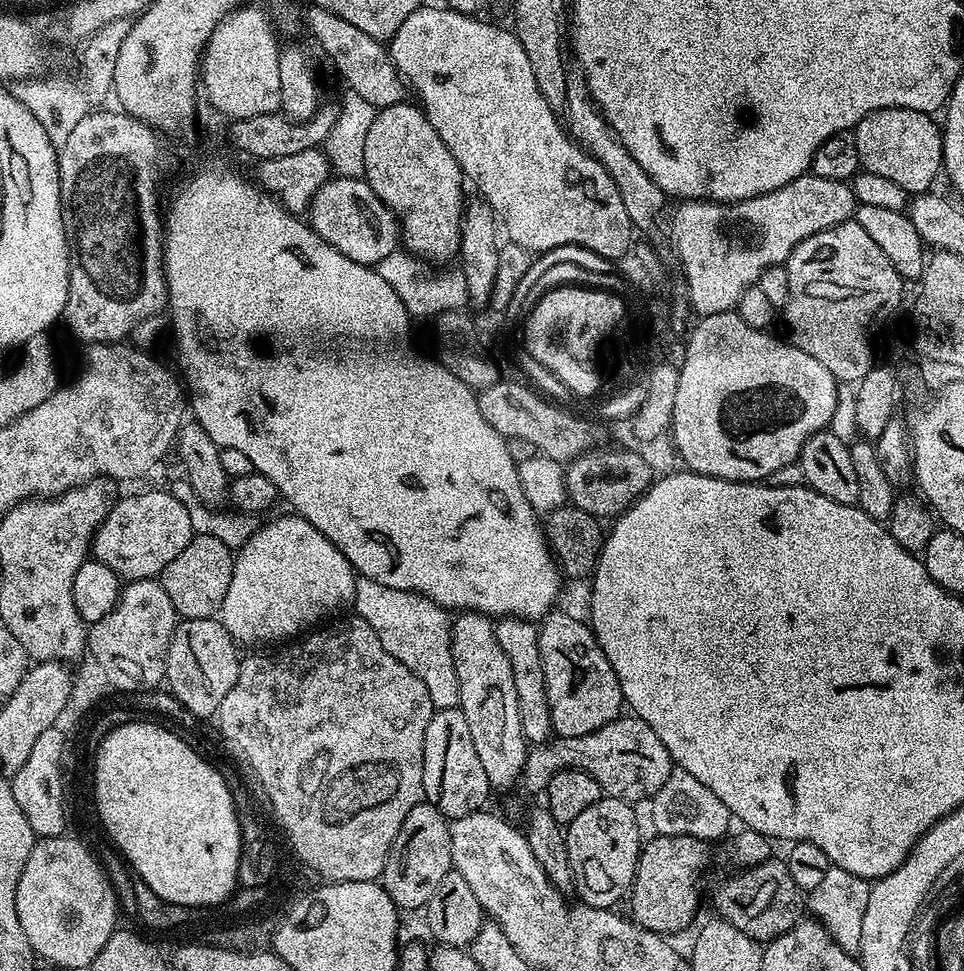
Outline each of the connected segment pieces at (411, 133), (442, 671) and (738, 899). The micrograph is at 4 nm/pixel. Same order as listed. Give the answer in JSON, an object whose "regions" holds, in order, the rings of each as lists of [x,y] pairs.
{"regions":[[[[405,102],[403,104],[395,104],[394,106],[390,106],[389,108],[382,108],[382,109],[379,109],[379,111],[377,111],[376,117],[371,123],[370,128],[366,130],[366,140],[363,143],[364,165],[362,169],[362,176],[363,176],[363,179],[368,181],[368,185],[372,187],[372,189],[374,190],[374,194],[378,194],[378,198],[382,201],[382,203],[385,204],[387,208],[391,208],[393,213],[395,213],[395,215],[398,217],[398,224],[399,224],[399,227],[402,229],[403,247],[407,249],[409,253],[411,253],[412,255],[416,257],[419,257],[421,260],[425,262],[431,262],[431,260],[446,260],[442,262],[448,262],[448,261],[451,261],[451,260],[448,260],[451,258],[451,256],[453,259],[453,257],[455,257],[457,253],[459,253],[460,251],[460,223],[463,220],[464,207],[466,203],[466,195],[464,196],[464,188],[466,189],[466,180],[465,180],[465,177],[461,173],[460,167],[458,166],[458,162],[454,158],[454,154],[450,154],[450,150],[446,146],[446,142],[442,142],[442,138],[438,138],[438,134],[434,130],[434,126],[430,126],[430,122],[428,121],[428,119],[424,117],[424,109],[417,106],[415,103],[412,103],[413,105],[411,103],[412,102]]],[[[363,578],[356,582],[355,608],[355,615],[365,620],[370,630],[374,630],[384,649],[394,654],[394,658],[398,658],[398,662],[402,662],[402,666],[406,666],[415,676],[422,678],[422,686],[430,690],[433,709],[459,705],[460,687],[452,657],[452,620],[445,609],[416,592],[394,590],[391,586],[382,586],[382,582]]],[[[771,858],[737,872],[737,876],[730,877],[716,892],[715,915],[719,919],[730,922],[757,942],[778,938],[800,923],[806,900],[783,859]]]]}

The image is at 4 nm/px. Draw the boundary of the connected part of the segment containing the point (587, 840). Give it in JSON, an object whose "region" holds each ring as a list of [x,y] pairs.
{"region":[[[604,796],[594,806],[586,806],[574,822],[566,825],[566,846],[570,850],[570,866],[573,877],[579,883],[575,885],[579,899],[592,908],[606,908],[609,910],[617,907],[616,903],[622,901],[631,893],[633,880],[636,877],[636,869],[639,866],[642,839],[640,840],[640,824],[636,821],[637,809],[625,800]]]}

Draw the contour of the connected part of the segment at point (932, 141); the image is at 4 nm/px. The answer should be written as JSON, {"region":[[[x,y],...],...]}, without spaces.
{"region":[[[883,108],[866,114],[855,126],[856,145],[858,146],[858,158],[863,171],[870,174],[878,174],[881,178],[890,178],[903,192],[919,194],[929,191],[936,180],[936,175],[941,175],[944,162],[944,138],[942,128],[936,124],[927,112],[910,110],[909,108]]]}

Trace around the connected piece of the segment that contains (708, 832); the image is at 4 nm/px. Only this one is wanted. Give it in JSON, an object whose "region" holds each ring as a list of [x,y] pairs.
{"region":[[[673,767],[670,778],[666,778],[666,786],[658,790],[658,794],[650,801],[652,807],[652,824],[661,836],[686,835],[690,838],[712,842],[718,836],[724,835],[728,827],[734,824],[732,812],[721,802],[710,789],[702,786],[694,774],[685,768]]]}

